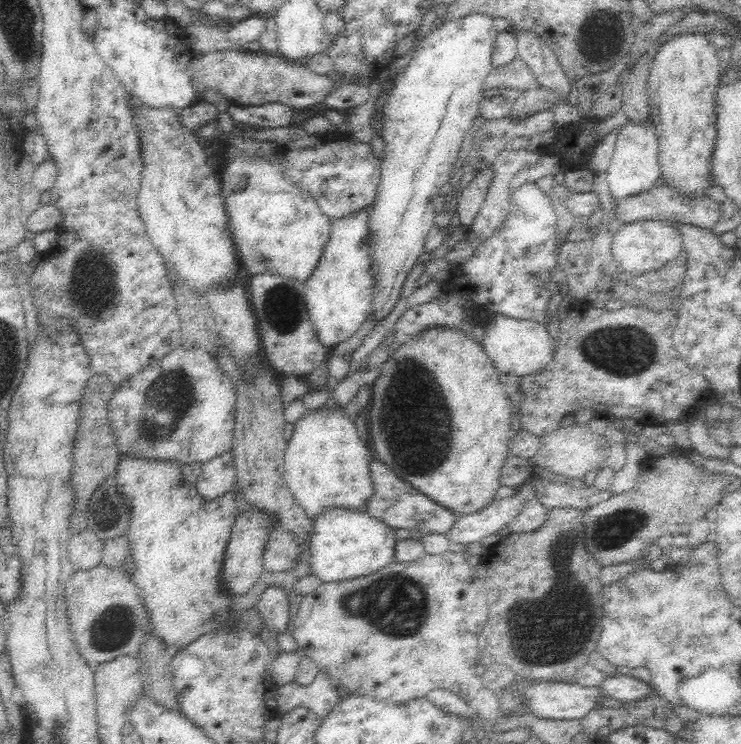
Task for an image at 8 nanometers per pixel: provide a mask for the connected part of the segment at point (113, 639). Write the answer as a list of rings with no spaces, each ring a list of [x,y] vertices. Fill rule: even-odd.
[[[104,563],[93,569],[76,572],[65,586],[65,606],[72,639],[81,658],[92,668],[118,656],[136,656],[145,635],[151,630],[144,602],[140,600],[138,588],[128,588],[130,576],[122,568],[106,568]]]

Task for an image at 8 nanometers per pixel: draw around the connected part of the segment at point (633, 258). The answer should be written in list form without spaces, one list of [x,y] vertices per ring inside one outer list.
[[[640,220],[626,223],[613,236],[612,254],[619,268],[634,276],[661,269],[667,262],[678,258],[682,251],[683,237],[678,231],[678,226],[668,221]]]

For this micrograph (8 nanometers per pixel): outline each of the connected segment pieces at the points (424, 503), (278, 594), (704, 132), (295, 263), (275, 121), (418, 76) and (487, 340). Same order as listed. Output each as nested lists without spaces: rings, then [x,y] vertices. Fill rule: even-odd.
[[[372,456],[369,467],[373,490],[372,496],[363,508],[368,516],[384,522],[393,529],[405,528],[410,531],[412,528],[418,528],[424,535],[444,534],[456,522],[458,516],[398,478],[398,475],[380,459]]]
[[[276,585],[269,586],[262,591],[257,601],[256,612],[262,617],[263,624],[272,632],[284,633],[288,626],[288,610],[290,601],[286,590]]]
[[[706,33],[674,34],[664,44],[658,46],[652,68],[647,78],[647,97],[651,108],[651,118],[656,127],[659,142],[660,170],[665,185],[682,195],[701,198],[704,189],[714,184],[711,179],[711,157],[716,142],[716,105],[714,96],[718,86],[717,48],[706,37]]]
[[[232,148],[228,150],[228,164],[226,164],[226,168],[222,170],[222,176],[220,176],[220,180],[222,180],[220,190],[229,217],[231,238],[234,241],[235,248],[238,248],[238,256],[240,256],[242,266],[250,274],[271,272],[288,279],[306,282],[312,270],[314,270],[320,254],[322,254],[325,242],[328,242],[330,218],[322,214],[322,210],[318,208],[318,204],[316,204],[312,195],[306,193],[300,187],[296,188],[294,182],[290,182],[284,177],[284,165],[280,163],[279,152],[272,154],[278,154],[278,158],[272,160],[268,156],[242,155]]]
[[[266,103],[253,107],[231,104],[227,109],[232,120],[258,129],[289,125],[292,123],[294,111],[284,103]]]
[[[474,13],[464,18],[442,22],[432,28],[417,46],[416,56],[408,66],[399,70],[394,87],[389,89],[388,100],[383,109],[383,131],[380,137],[386,146],[386,156],[381,162],[381,178],[375,200],[371,204],[369,222],[369,245],[375,270],[376,294],[373,313],[376,320],[382,320],[394,308],[408,272],[416,265],[418,256],[424,252],[426,237],[433,228],[437,216],[434,202],[439,191],[452,178],[452,166],[459,158],[462,140],[479,115],[479,104],[486,98],[485,82],[493,69],[491,60],[494,43],[499,33],[492,25],[493,18]]]
[[[497,315],[484,323],[483,352],[499,374],[524,376],[540,371],[553,359],[552,344],[543,322]]]

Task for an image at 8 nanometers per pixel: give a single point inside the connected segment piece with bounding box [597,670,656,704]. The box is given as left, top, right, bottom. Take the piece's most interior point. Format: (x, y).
(621, 687)

